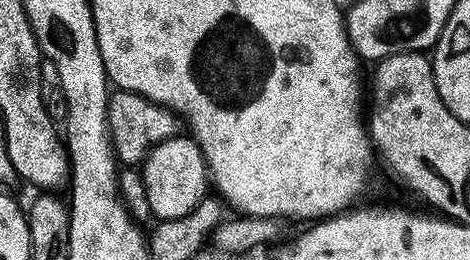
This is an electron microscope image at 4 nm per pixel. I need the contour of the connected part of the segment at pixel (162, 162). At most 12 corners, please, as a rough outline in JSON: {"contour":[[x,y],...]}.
{"contour":[[188,135],[142,162],[154,218],[178,219],[210,189],[204,153]]}

